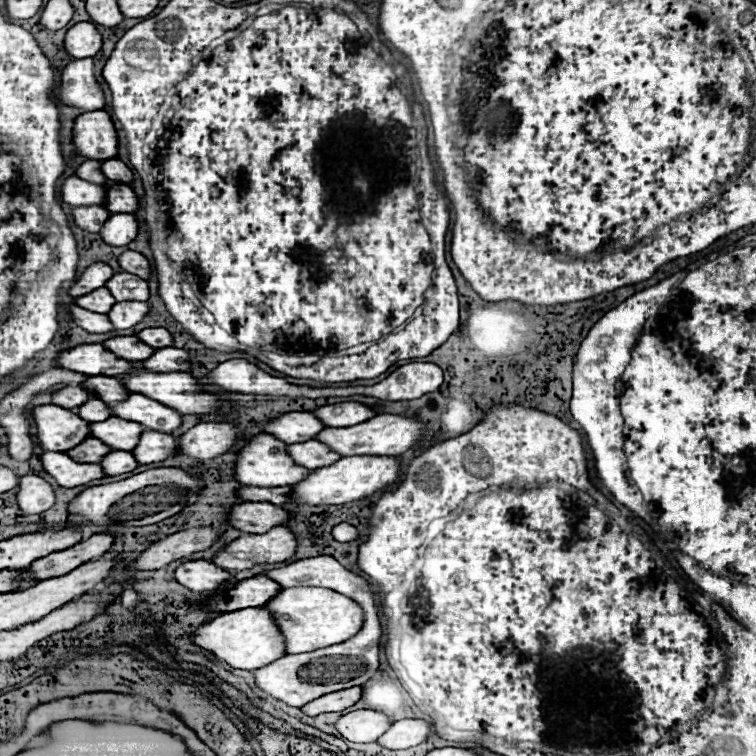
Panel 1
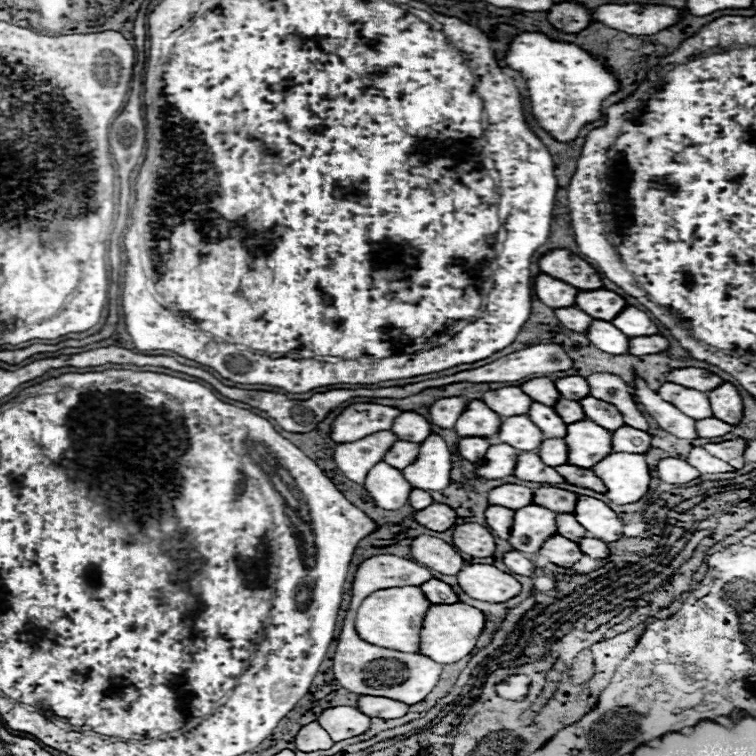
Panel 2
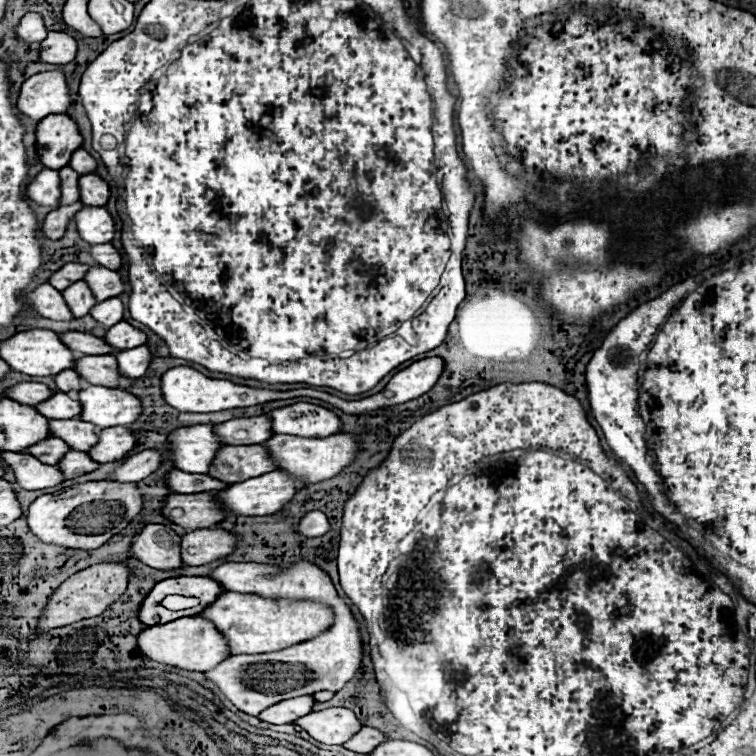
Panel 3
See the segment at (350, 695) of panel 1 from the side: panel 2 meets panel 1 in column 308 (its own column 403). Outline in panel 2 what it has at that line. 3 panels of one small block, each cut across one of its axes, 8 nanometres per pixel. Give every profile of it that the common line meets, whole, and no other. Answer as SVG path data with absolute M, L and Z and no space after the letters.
M360 696L358 698L358 710L368 714L368 716L378 716L378 718L400 718L408 712L408 704L382 698L382 696Z

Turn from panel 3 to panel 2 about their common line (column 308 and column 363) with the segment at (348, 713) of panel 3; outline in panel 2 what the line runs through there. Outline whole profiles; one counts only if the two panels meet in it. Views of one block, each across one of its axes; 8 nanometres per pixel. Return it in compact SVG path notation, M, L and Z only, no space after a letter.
M336 706L322 712L318 724L330 734L330 738L334 738L334 742L342 742L368 732L370 716L358 712L358 708Z

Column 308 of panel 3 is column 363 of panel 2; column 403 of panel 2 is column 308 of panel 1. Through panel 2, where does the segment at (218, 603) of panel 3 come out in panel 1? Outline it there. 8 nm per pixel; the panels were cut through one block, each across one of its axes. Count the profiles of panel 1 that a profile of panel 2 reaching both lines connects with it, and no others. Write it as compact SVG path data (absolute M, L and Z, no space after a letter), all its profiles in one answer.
M300 586L300 588L282 588L270 602L264 606L274 614L276 626L284 636L286 652L312 652L332 644L340 644L352 638L364 624L364 614L360 606L328 588Z

